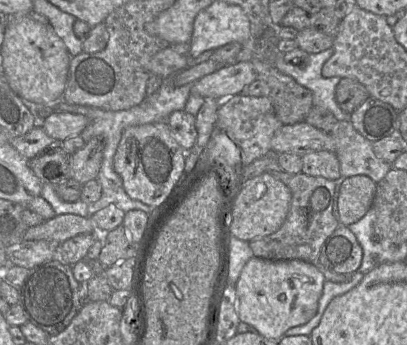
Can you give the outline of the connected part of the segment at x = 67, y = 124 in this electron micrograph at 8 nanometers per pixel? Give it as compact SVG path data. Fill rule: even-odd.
M53 112L40 120L45 132L56 141L64 141L69 137L78 136L89 125L85 115L70 112Z

